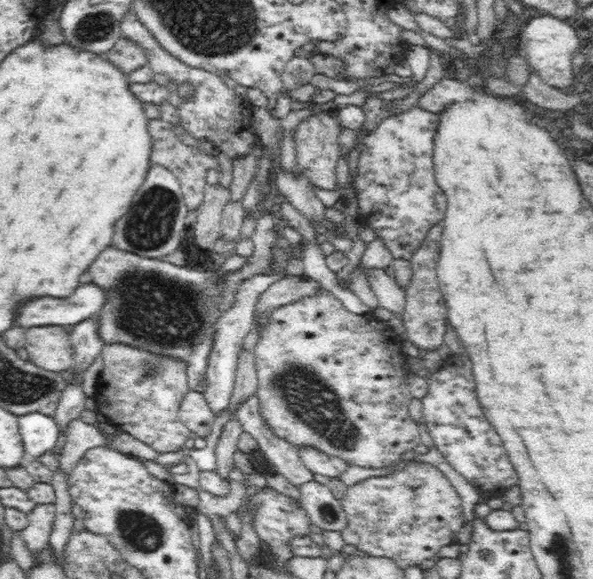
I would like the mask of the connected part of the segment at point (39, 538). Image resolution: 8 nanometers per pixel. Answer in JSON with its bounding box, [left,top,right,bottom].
[20,503,56,560]

